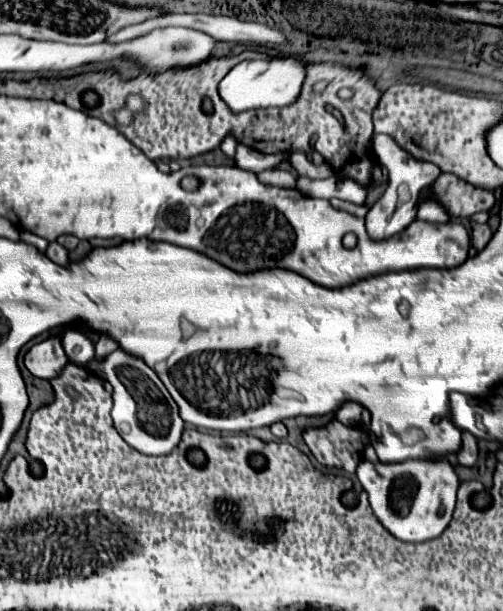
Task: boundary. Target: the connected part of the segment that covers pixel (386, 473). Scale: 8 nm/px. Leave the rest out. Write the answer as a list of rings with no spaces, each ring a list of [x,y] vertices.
[[[445,457],[403,463],[371,463],[363,459],[357,467],[357,479],[369,493],[369,503],[377,519],[401,541],[419,543],[435,539],[451,521],[459,477]]]

